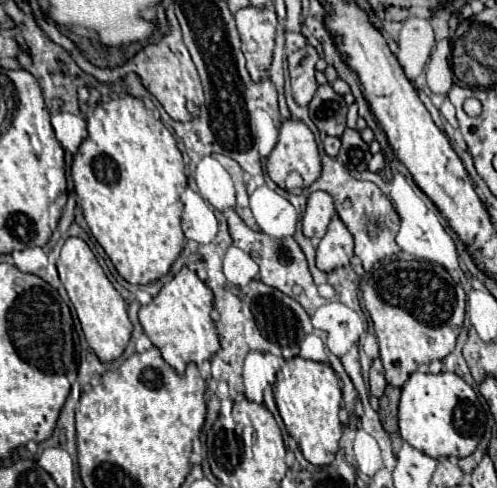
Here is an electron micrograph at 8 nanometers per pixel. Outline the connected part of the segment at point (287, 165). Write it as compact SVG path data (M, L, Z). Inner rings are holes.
M289 119L289 121L281 123L279 141L267 159L267 175L271 177L271 181L277 183L277 187L285 189L285 179L293 171L303 177L303 187L295 189L296 195L299 195L303 189L311 187L321 177L321 159L319 159L319 149L317 149L315 135L311 133L311 129L303 121L291 121Z

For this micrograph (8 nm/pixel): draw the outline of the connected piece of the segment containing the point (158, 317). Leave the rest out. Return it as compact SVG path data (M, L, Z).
M183 267L171 283L167 283L159 295L145 307L139 309L139 323L151 343L161 351L163 359L177 371L183 373L189 363L201 365L219 351L219 335L211 319L213 293L199 281L199 277Z

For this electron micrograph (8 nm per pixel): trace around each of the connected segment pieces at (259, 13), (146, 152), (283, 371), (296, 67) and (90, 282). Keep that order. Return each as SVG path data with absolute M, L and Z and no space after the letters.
M245 7L237 11L235 21L241 37L241 49L247 59L249 77L253 83L259 83L261 79L267 77L273 59L275 27L277 27L275 9Z
M131 95L99 103L87 117L87 131L89 137L81 143L71 165L71 177L81 201L83 217L117 273L131 285L149 285L167 275L185 245L185 235L181 231L181 193L187 187L187 177L181 151L177 149L173 133L145 109L141 99Z
M293 357L291 361L285 361L285 365L277 371L277 383L273 391L287 433L299 443L303 457L313 465L333 463L339 447L339 437L343 433L343 425L337 417L341 403L341 389L333 369L327 363Z
M305 45L303 49L289 55L291 91L293 91L295 103L301 107L305 107L317 91L317 81L315 81L317 59L319 59L319 55L317 55L315 47L311 47L311 45Z
M71 237L65 241L61 255L57 259L57 271L63 287L67 289L67 295L77 311L77 317L81 321L85 339L89 347L95 351L99 361L111 363L119 359L131 339L131 323L127 312L125 299L115 291L115 287L105 277L101 265L97 263L95 255L87 247L87 243L79 237Z

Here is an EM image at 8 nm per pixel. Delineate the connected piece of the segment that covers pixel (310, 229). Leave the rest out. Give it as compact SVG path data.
M311 193L307 199L307 209L303 213L303 235L309 239L321 239L335 213L337 211L329 193Z

